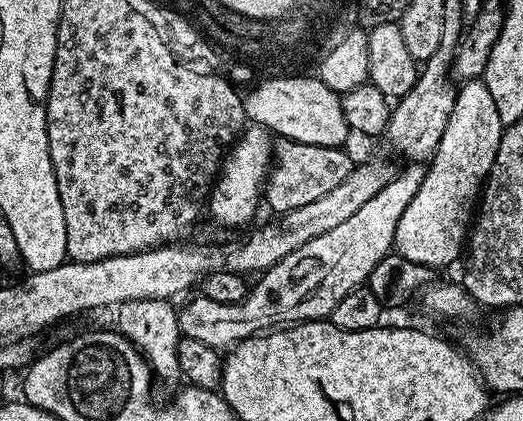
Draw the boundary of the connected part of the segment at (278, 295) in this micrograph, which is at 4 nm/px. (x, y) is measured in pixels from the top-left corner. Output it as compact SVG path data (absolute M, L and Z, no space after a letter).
M411 162L384 186L357 214L345 218L333 230L317 234L305 246L297 246L293 254L285 254L254 281L240 304L213 302L200 295L178 309L179 331L216 350L230 350L242 340L270 332L280 326L302 324L304 320L325 320L346 295L366 285L373 266L392 251L397 222L405 214L405 206L413 202L423 180L424 165Z

